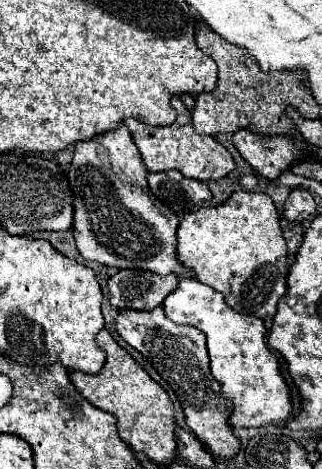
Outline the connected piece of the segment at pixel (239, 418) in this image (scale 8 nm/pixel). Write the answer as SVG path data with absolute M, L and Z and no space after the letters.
M181 278L177 288L163 302L165 314L175 324L189 324L201 330L207 336L207 348L211 358L211 374L221 384L221 394L233 404L229 424L233 428L259 428L267 424L285 424L293 416L293 398L291 388L281 374L277 356L265 346L265 324L259 318L237 314L225 304L225 298L217 294L211 286L201 284L195 278Z

